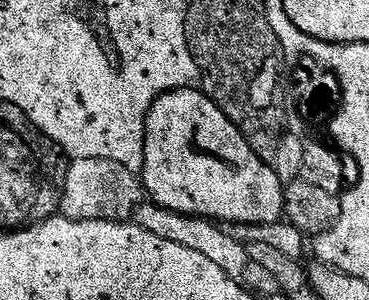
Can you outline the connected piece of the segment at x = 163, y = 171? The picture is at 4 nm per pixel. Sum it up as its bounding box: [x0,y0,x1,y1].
[141,88,285,226]

